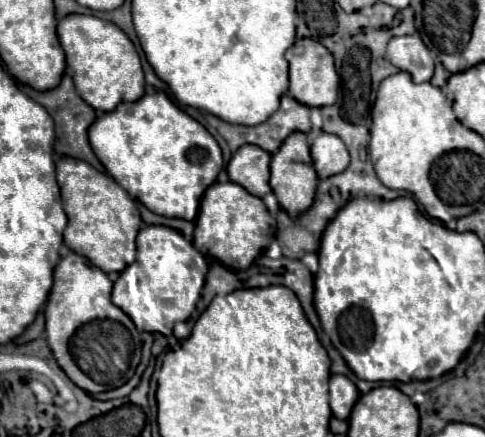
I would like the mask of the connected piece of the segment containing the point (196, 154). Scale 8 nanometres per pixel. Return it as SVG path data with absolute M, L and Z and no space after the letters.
M147 92L137 102L123 102L115 110L101 114L89 128L89 142L107 172L151 212L167 218L195 220L203 192L217 180L223 156L217 140L191 116L179 110L163 92Z

